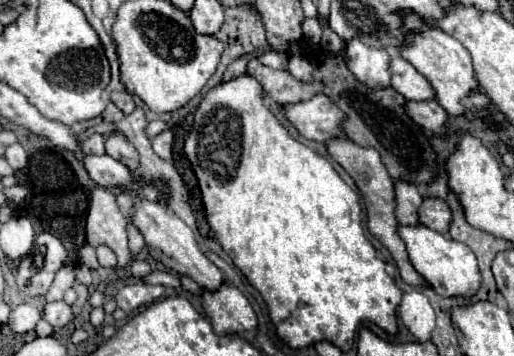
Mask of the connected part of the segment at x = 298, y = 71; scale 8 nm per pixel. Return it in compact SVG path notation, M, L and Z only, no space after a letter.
M301 55L291 56L288 60L287 69L297 80L310 82L313 78L312 65L307 58Z

